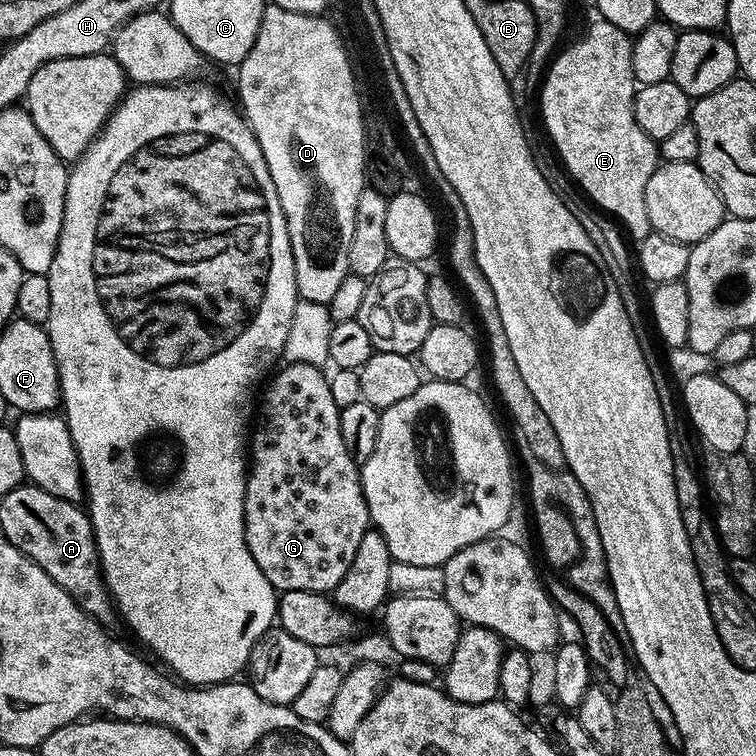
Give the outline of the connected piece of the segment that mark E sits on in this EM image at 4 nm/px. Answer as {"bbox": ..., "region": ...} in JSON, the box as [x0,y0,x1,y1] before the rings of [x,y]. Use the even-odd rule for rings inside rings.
{"bbox":[540,6,658,242],"region":[[[595,6],[589,7],[588,25],[585,26],[584,33],[564,53],[561,51],[547,65],[546,71],[548,73],[545,74],[544,85],[540,88],[540,116],[544,119],[544,128],[548,131],[548,136],[552,139],[552,144],[556,147],[557,154],[564,159],[564,164],[568,167],[569,174],[580,183],[581,190],[597,204],[593,204],[597,209],[603,210],[609,217],[615,218],[614,216],[617,216],[628,227],[628,232],[633,236],[633,241],[639,242],[642,238],[646,238],[650,231],[648,215],[646,214],[646,182],[650,182],[650,178],[658,166],[658,144],[657,141],[650,139],[645,134],[642,126],[638,126],[638,122],[634,118],[634,102],[636,101],[638,85],[634,74],[634,62],[632,61],[633,43],[633,37],[629,33],[618,30],[618,26],[614,26],[614,22],[606,19]]]}

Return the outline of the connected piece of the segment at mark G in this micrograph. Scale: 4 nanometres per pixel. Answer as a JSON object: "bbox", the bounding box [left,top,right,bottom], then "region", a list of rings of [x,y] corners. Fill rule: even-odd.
{"bbox":[244,363,370,594],"region":[[[285,363],[283,367],[267,381],[266,387],[259,397],[258,415],[255,417],[254,431],[250,436],[250,463],[246,468],[248,481],[244,495],[246,546],[250,550],[250,554],[254,554],[254,562],[258,562],[258,570],[262,570],[262,574],[266,574],[266,578],[277,593],[290,590],[310,590],[328,594],[336,589],[338,582],[342,582],[342,578],[346,578],[346,570],[350,570],[350,562],[354,562],[354,554],[358,554],[358,545],[362,542],[362,534],[370,531],[368,507],[364,497],[364,488],[360,485],[360,468],[357,461],[353,460],[350,450],[346,450],[346,442],[342,442],[341,408],[334,402],[334,394],[330,394],[328,376],[320,368],[309,364]]]}

